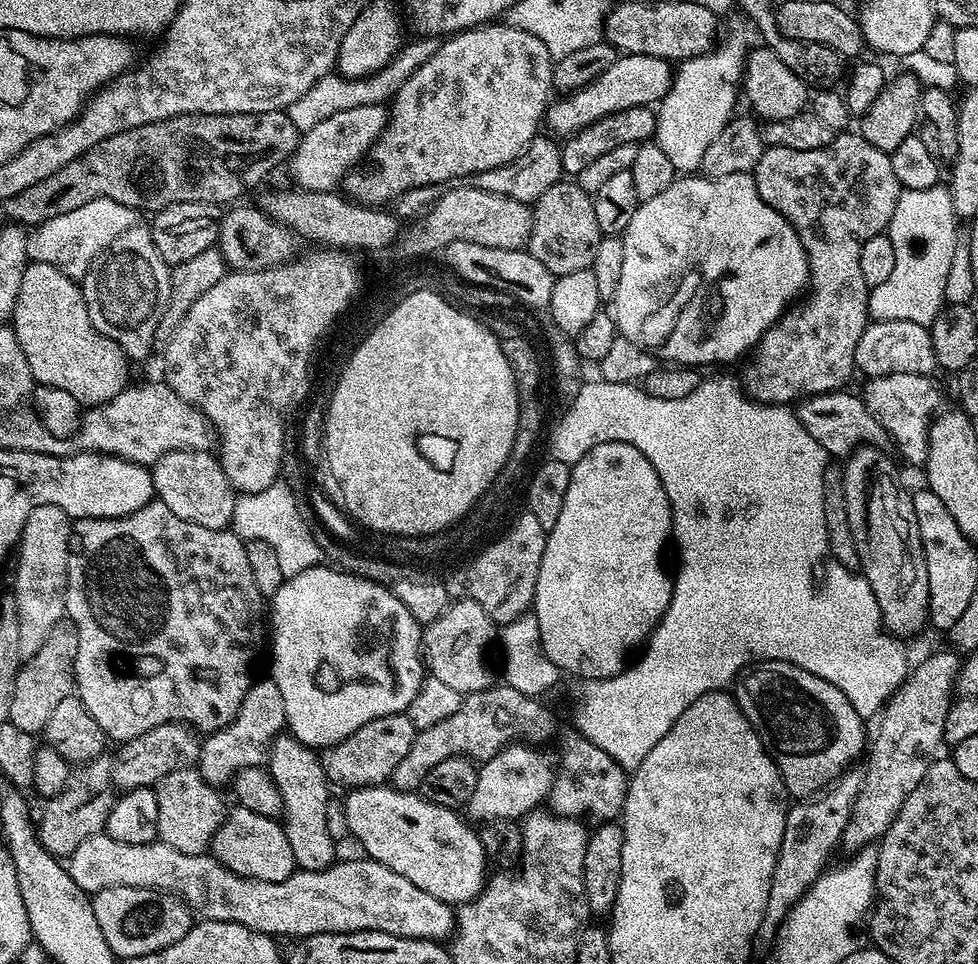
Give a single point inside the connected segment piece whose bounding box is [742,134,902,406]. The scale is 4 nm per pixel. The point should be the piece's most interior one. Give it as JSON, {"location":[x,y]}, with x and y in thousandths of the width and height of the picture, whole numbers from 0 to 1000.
{"location":[857,204]}

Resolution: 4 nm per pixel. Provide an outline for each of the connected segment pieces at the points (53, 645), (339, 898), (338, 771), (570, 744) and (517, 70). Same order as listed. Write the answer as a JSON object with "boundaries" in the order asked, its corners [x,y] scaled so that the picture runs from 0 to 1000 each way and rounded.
{"boundaries":[[[[69,641],[55,645],[55,654],[51,654],[39,678],[28,682],[21,688],[20,698],[14,707],[14,720],[10,724],[8,750],[18,753],[18,757],[44,760],[51,740],[62,730],[63,724],[75,721],[79,683],[80,649]]],[[[104,862],[96,869],[88,869],[88,873],[83,873],[80,882],[76,882],[69,889],[67,899],[76,915],[88,926],[97,927],[112,919],[137,919],[174,925],[183,929],[201,951],[223,956],[239,956],[261,967],[270,967],[279,973],[310,973],[334,967],[394,967],[411,973],[454,977],[463,970],[464,946],[459,939],[444,932],[444,927],[436,927],[436,923],[427,923],[423,915],[415,915],[411,907],[403,907],[403,902],[391,898],[387,893],[367,891],[349,891],[333,902],[324,905],[304,902],[288,915],[268,915],[239,907],[234,900],[224,896],[216,886],[186,886],[186,882],[178,882],[178,878],[163,873],[137,878],[134,873],[121,873]]],[[[412,739],[399,741],[395,745],[382,745],[382,749],[366,753],[366,757],[358,761],[358,766],[346,770],[330,781],[331,801],[335,805],[336,814],[344,816],[345,813],[351,820],[396,814],[407,796],[407,790],[411,790],[411,786],[419,782],[419,774],[426,758],[417,742]]],[[[592,761],[584,762],[578,766],[577,773],[573,776],[573,788],[571,784],[571,796],[569,797],[569,805],[564,808],[564,818],[558,831],[559,837],[570,846],[590,849],[602,846],[605,853],[629,852],[638,840],[638,829],[642,823],[644,808],[643,802],[636,795],[632,795],[632,790],[628,790],[628,786],[624,786],[624,782],[620,782],[620,778],[607,774],[607,770],[603,770]]],[[[514,23],[508,24],[506,27],[479,29],[475,33],[467,33],[457,38],[453,44],[447,45],[446,54],[440,56],[440,60],[436,60],[436,64],[431,64],[431,68],[427,68],[427,73],[423,73],[423,77],[419,77],[419,81],[415,81],[415,85],[411,85],[411,89],[405,94],[404,100],[401,101],[397,130],[394,131],[391,140],[384,144],[383,151],[376,157],[376,161],[371,169],[361,174],[352,184],[350,195],[353,195],[353,197],[351,196],[351,198],[365,212],[371,214],[393,214],[396,213],[393,212],[396,207],[397,211],[404,209],[406,203],[410,203],[412,199],[425,193],[469,189],[474,183],[489,180],[493,176],[501,176],[509,172],[517,172],[517,168],[530,164],[530,160],[534,160],[534,156],[538,156],[541,147],[553,136],[554,126],[557,123],[562,101],[566,95],[564,89],[565,65],[565,60],[559,54],[559,50],[554,43],[551,43],[545,35],[540,35],[536,31],[521,29]]]]}

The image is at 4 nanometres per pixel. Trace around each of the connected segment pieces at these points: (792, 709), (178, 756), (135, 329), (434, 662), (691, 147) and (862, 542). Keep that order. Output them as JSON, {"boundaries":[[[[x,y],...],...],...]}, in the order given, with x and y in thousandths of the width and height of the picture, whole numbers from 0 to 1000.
{"boundaries":[[[[782,685],[763,697],[756,702],[751,714],[753,731],[767,753],[771,753],[781,775],[789,781],[790,788],[798,796],[798,806],[802,809],[802,820],[807,827],[814,826],[810,828],[819,831],[838,825],[847,814],[852,813],[878,789],[875,787],[878,786],[879,779],[881,784],[885,776],[885,747],[873,737],[873,732],[869,732],[869,726],[865,720],[861,720],[861,716],[857,716],[857,712],[845,707],[845,703],[836,703],[836,699],[828,699],[828,695],[820,695],[799,685]]],[[[190,751],[157,753],[157,757],[141,761],[141,766],[126,769],[122,773],[123,781],[118,781],[117,784],[116,818],[128,823],[138,817],[158,815],[167,805],[174,803],[178,798],[199,794],[204,787],[206,771],[206,765]]],[[[136,231],[135,235],[127,238],[125,243],[117,247],[117,251],[105,254],[104,260],[95,269],[90,283],[84,287],[84,302],[88,322],[92,326],[92,334],[108,351],[121,355],[132,374],[147,373],[157,365],[157,342],[162,342],[162,334],[168,325],[170,313],[174,309],[174,275],[162,263],[155,250],[154,235]]],[[[470,620],[459,626],[431,656],[431,679],[441,704],[453,707],[471,720],[502,714],[505,702],[499,694],[499,671],[505,668],[508,660],[508,647],[493,629],[489,629],[489,624]]],[[[748,37],[745,41],[737,40],[721,58],[700,62],[690,72],[687,91],[671,116],[669,148],[677,151],[692,179],[708,180],[715,175],[718,160],[722,160],[726,147],[738,139],[754,115],[753,100],[755,104],[759,95],[761,63],[766,53],[759,38]]],[[[880,463],[862,478],[863,516],[879,580],[878,592],[898,624],[904,651],[917,662],[925,662],[948,646],[950,604],[929,507],[919,506],[908,495],[912,477],[904,467],[900,463]]]]}

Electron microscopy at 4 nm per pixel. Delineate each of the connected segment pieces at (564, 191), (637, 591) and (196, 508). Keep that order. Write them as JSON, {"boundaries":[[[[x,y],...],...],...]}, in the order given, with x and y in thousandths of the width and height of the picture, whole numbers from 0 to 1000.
{"boundaries":[[[[575,185],[543,213],[543,218],[544,233],[538,260],[546,263],[546,268],[558,276],[558,280],[570,287],[605,277],[607,263],[611,263],[611,251],[616,247],[611,226],[607,223],[605,201],[595,197],[584,186]]],[[[616,459],[602,467],[594,477],[584,482],[583,504],[579,508],[579,521],[575,521],[575,533],[571,533],[571,541],[560,553],[558,571],[554,575],[554,587],[550,591],[548,605],[548,620],[546,623],[546,638],[552,650],[552,665],[558,674],[558,683],[571,691],[574,698],[585,701],[598,701],[598,706],[622,705],[631,701],[639,692],[638,679],[646,671],[657,669],[666,660],[671,646],[679,640],[680,633],[685,629],[687,619],[688,599],[679,590],[679,567],[684,567],[687,554],[687,526],[681,517],[681,508],[669,488],[669,483],[648,463],[640,459]]],[[[187,465],[181,469],[171,469],[160,481],[154,482],[153,489],[158,513],[167,523],[174,525],[174,533],[182,533],[182,537],[190,537],[190,541],[198,541],[215,550],[232,549],[236,545],[243,511],[231,496],[224,476],[216,468],[195,469]]]]}

